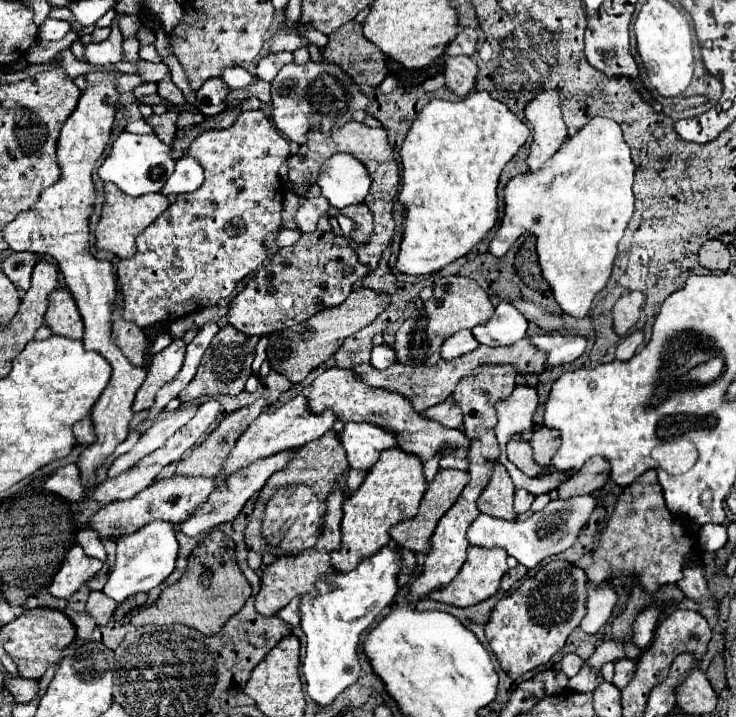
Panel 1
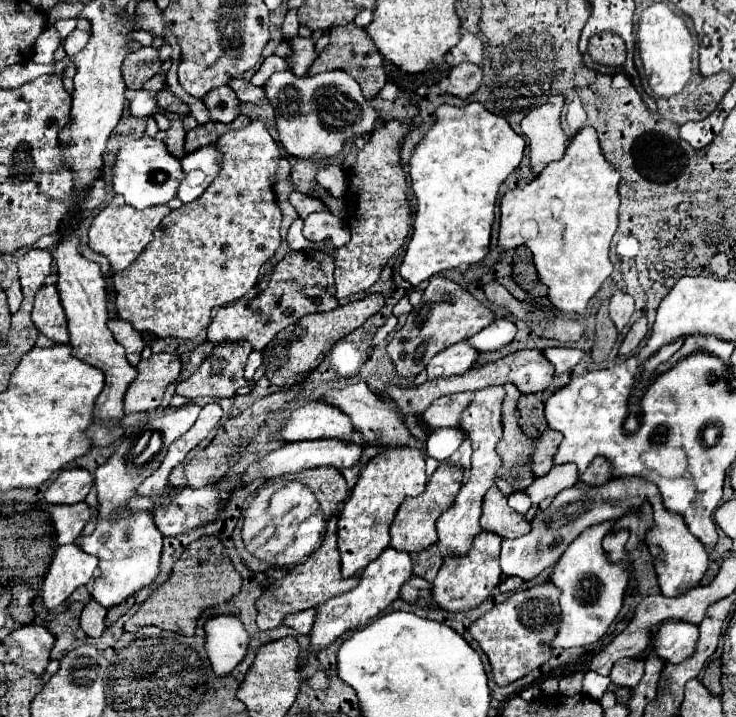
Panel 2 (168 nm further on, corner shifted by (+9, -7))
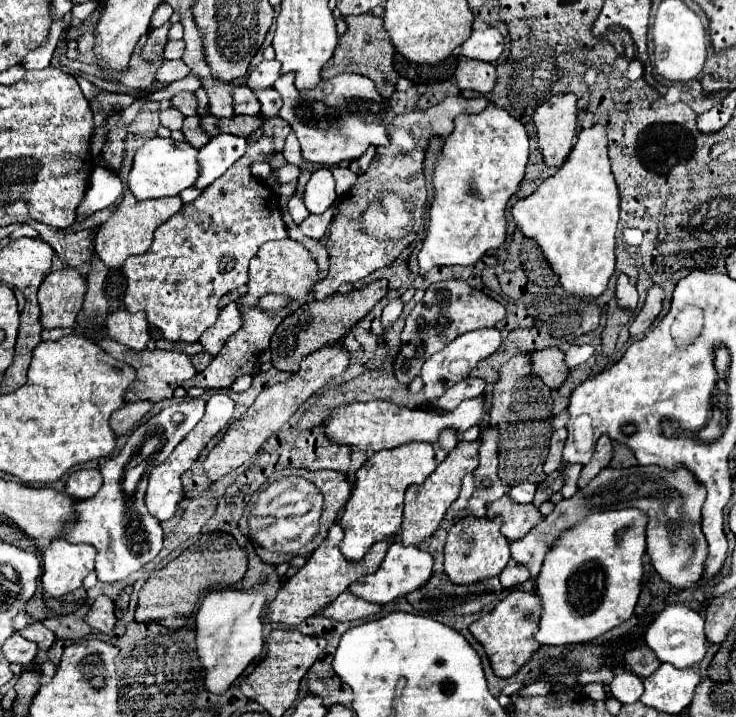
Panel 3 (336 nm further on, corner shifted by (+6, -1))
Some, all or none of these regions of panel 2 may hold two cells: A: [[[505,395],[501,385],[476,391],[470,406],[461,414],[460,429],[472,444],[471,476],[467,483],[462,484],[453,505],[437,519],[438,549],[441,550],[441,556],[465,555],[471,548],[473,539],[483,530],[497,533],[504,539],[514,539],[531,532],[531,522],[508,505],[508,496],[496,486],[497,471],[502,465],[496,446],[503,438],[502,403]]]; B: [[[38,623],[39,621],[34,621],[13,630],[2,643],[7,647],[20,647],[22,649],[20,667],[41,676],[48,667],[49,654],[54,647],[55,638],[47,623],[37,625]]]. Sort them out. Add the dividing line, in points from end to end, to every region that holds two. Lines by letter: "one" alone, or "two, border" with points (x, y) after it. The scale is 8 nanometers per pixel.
A: two, border (495, 486), (484, 495), (481, 503), (479, 525), (483, 529)
B: one

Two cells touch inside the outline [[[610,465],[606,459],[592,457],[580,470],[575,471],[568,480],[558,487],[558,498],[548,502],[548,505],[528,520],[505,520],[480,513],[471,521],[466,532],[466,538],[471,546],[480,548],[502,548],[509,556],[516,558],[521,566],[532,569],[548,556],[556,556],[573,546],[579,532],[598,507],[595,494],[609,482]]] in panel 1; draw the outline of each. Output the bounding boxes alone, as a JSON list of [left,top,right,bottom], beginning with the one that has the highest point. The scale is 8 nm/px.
[[558,457,610,500],[466,495,598,569]]

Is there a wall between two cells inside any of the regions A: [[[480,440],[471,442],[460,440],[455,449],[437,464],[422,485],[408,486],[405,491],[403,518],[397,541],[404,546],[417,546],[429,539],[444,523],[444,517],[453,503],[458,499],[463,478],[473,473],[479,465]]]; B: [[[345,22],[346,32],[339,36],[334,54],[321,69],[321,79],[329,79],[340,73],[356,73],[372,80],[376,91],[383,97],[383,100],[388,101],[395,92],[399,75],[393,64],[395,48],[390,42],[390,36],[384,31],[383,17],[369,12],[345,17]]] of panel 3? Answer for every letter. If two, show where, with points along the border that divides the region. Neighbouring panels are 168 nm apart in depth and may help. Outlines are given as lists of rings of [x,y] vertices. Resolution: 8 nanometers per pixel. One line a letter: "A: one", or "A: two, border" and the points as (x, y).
A: one
B: one

